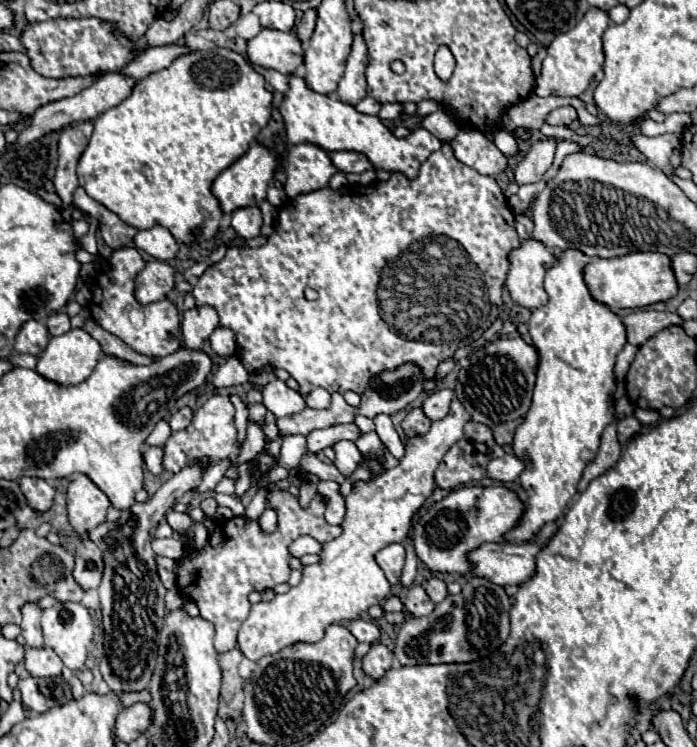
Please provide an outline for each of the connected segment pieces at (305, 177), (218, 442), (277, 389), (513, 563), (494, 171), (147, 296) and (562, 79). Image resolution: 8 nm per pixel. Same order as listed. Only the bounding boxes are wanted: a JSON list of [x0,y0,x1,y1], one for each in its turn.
[[285,142,338,198],[163,394,241,478],[249,364,307,418],[469,544,545,586],[451,130,507,176],[135,260,175,304],[535,8,611,96]]

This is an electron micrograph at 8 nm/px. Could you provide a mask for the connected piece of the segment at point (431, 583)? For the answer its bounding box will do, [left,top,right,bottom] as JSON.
[423,578,447,604]

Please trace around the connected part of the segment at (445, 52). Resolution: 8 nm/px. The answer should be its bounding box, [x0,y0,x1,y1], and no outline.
[435,46,455,80]

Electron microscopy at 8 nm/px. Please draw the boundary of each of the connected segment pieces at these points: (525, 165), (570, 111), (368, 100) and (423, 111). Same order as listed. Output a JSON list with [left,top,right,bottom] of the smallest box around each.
[[515,140,555,184],[547,106,577,126],[355,96,381,116],[417,100,441,118]]

